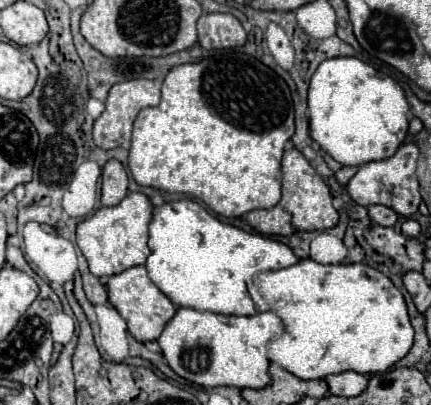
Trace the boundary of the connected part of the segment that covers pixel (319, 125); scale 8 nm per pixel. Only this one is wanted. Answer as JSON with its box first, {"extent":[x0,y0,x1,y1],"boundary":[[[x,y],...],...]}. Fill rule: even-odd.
{"extent":[308,58,408,166],"boundary":[[[328,58],[310,78],[308,86],[308,112],[310,112],[310,138],[320,144],[342,166],[362,166],[374,160],[386,160],[394,156],[408,132],[408,112],[404,90],[390,76],[378,72],[370,64],[358,58]]]}

